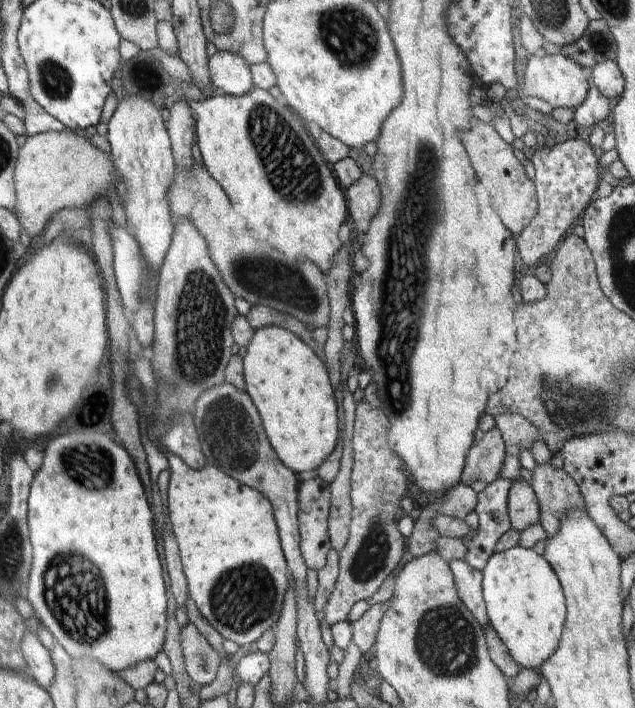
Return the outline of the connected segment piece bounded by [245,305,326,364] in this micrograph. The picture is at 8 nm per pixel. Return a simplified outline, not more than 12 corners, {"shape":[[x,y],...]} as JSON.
{"shape":[[262,305],[245,316],[254,330],[277,326],[293,332],[325,364],[323,348],[311,331],[292,315]]}

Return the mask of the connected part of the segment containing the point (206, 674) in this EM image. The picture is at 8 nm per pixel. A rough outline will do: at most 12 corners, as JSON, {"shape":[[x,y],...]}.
{"shape":[[192,623],[181,628],[186,672],[209,685],[221,658]]}

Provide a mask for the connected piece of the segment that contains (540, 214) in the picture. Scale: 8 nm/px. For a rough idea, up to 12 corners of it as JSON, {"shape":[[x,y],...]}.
{"shape":[[570,137],[528,152],[537,211],[515,243],[537,266],[597,191],[590,143]]}

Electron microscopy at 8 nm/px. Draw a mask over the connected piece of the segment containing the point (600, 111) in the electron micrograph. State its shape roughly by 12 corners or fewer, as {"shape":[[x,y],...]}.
{"shape":[[588,73],[586,100],[575,110],[580,126],[602,125],[610,119],[610,101]]}

